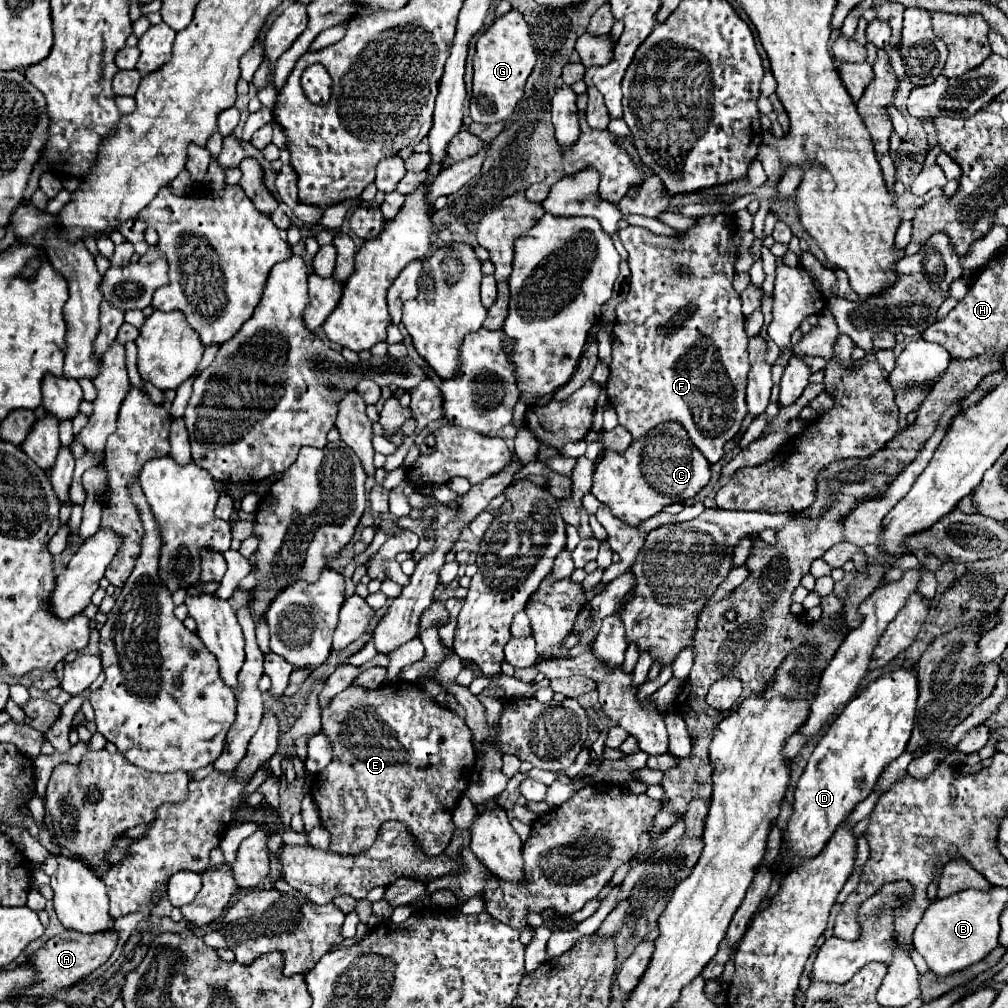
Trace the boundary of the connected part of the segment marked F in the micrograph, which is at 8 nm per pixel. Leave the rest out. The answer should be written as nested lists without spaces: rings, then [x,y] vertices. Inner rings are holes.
[[[717,214],[717,216],[703,216],[699,218],[699,224],[689,228],[687,232],[683,232],[681,238],[667,238],[667,236],[657,236],[645,228],[639,226],[627,226],[623,230],[619,230],[619,240],[625,246],[625,250],[629,252],[629,270],[631,270],[631,282],[629,282],[629,294],[623,302],[617,304],[617,320],[613,326],[613,362],[609,366],[609,380],[605,384],[607,396],[619,416],[619,424],[625,426],[631,436],[635,440],[643,438],[649,430],[653,430],[657,424],[663,422],[681,422],[691,438],[691,442],[701,450],[701,454],[709,460],[709,464],[717,464],[723,456],[725,456],[725,444],[739,432],[743,418],[747,416],[747,404],[745,404],[745,386],[747,386],[747,374],[751,370],[749,364],[749,354],[747,354],[747,334],[745,334],[745,316],[741,314],[741,298],[737,296],[737,292],[733,290],[731,282],[735,276],[735,258],[737,258],[737,250],[733,246],[733,228],[727,228],[725,222],[731,220],[729,214]],[[679,264],[683,264],[685,268],[689,268],[689,274],[679,276],[675,272],[675,268],[679,268]]]

